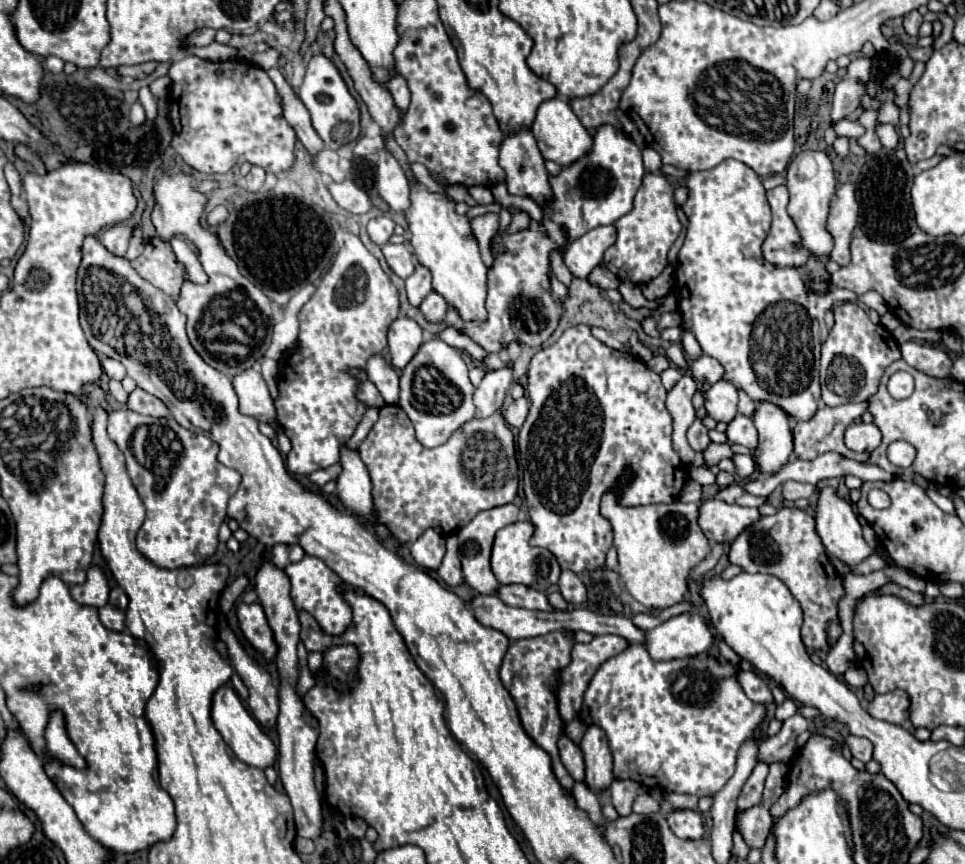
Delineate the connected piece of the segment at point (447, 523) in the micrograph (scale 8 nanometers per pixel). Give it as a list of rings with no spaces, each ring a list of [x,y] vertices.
[[[385,405],[379,409],[377,423],[359,445],[359,453],[373,481],[377,517],[405,545],[417,541],[427,527],[453,535],[479,511],[511,503],[517,495],[515,441],[501,411],[487,419],[471,419],[447,443],[427,449],[417,441],[405,411],[399,405]]]

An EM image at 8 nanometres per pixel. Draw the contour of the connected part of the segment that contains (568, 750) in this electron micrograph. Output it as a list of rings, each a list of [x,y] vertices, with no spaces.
[[[561,735],[561,739],[559,739],[557,745],[559,745],[561,763],[565,765],[565,769],[573,777],[573,781],[585,781],[585,763],[583,763],[583,753],[581,753],[579,745],[575,745],[565,735]]]

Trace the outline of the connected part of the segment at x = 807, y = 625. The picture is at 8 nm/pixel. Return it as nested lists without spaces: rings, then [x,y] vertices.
[[[783,507],[771,517],[747,527],[731,545],[729,561],[741,565],[747,573],[769,573],[781,579],[803,609],[801,639],[809,651],[827,651],[827,621],[837,621],[837,603],[843,597],[841,577],[827,561],[825,547],[815,531],[815,519],[797,509]]]

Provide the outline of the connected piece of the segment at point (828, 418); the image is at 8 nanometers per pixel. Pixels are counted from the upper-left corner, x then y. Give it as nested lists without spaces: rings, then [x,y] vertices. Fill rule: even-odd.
[[[861,401],[861,403],[845,403],[845,405],[839,405],[839,407],[827,407],[827,405],[821,405],[817,409],[817,413],[809,419],[809,421],[801,421],[795,425],[793,429],[793,439],[795,439],[795,457],[799,459],[815,459],[817,455],[821,453],[827,453],[827,451],[835,451],[835,453],[841,453],[846,458],[853,459],[858,462],[868,461],[870,453],[856,453],[848,449],[843,443],[843,433],[847,429],[849,423],[861,419],[861,415],[867,411],[869,403],[867,401]]]

